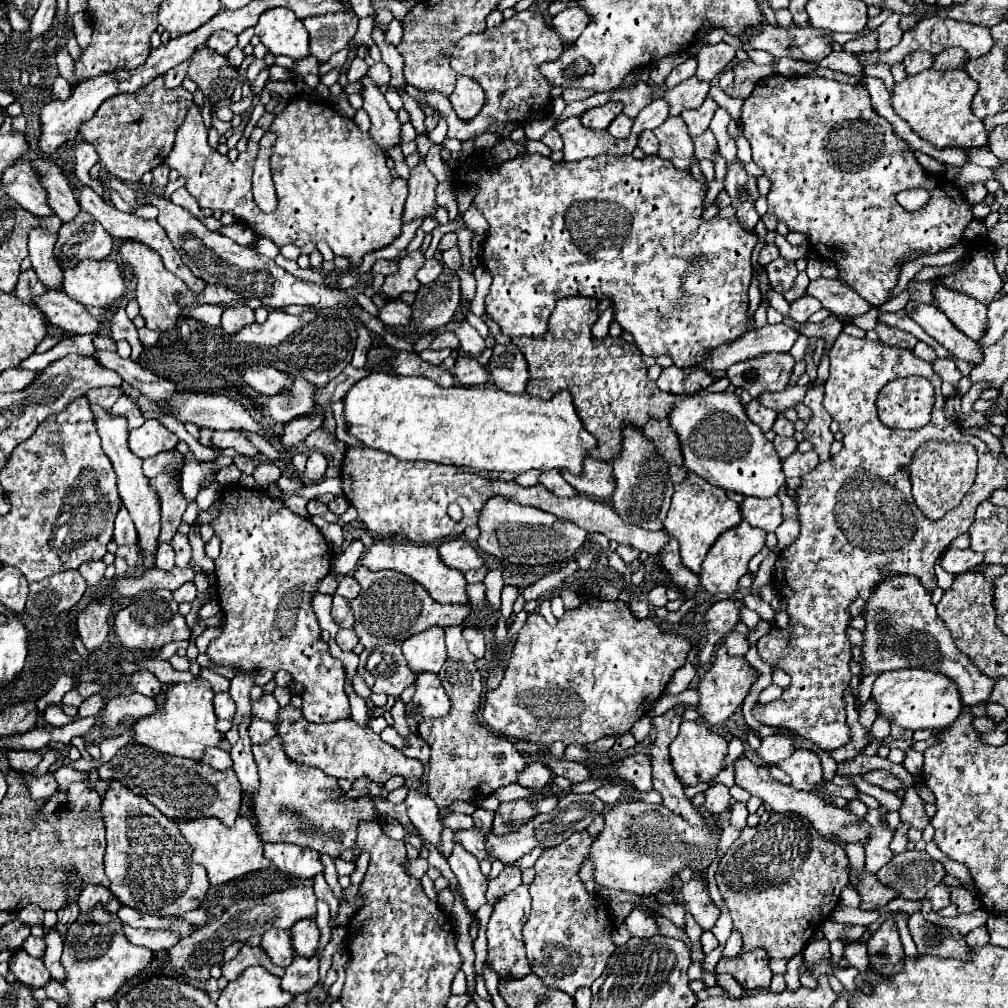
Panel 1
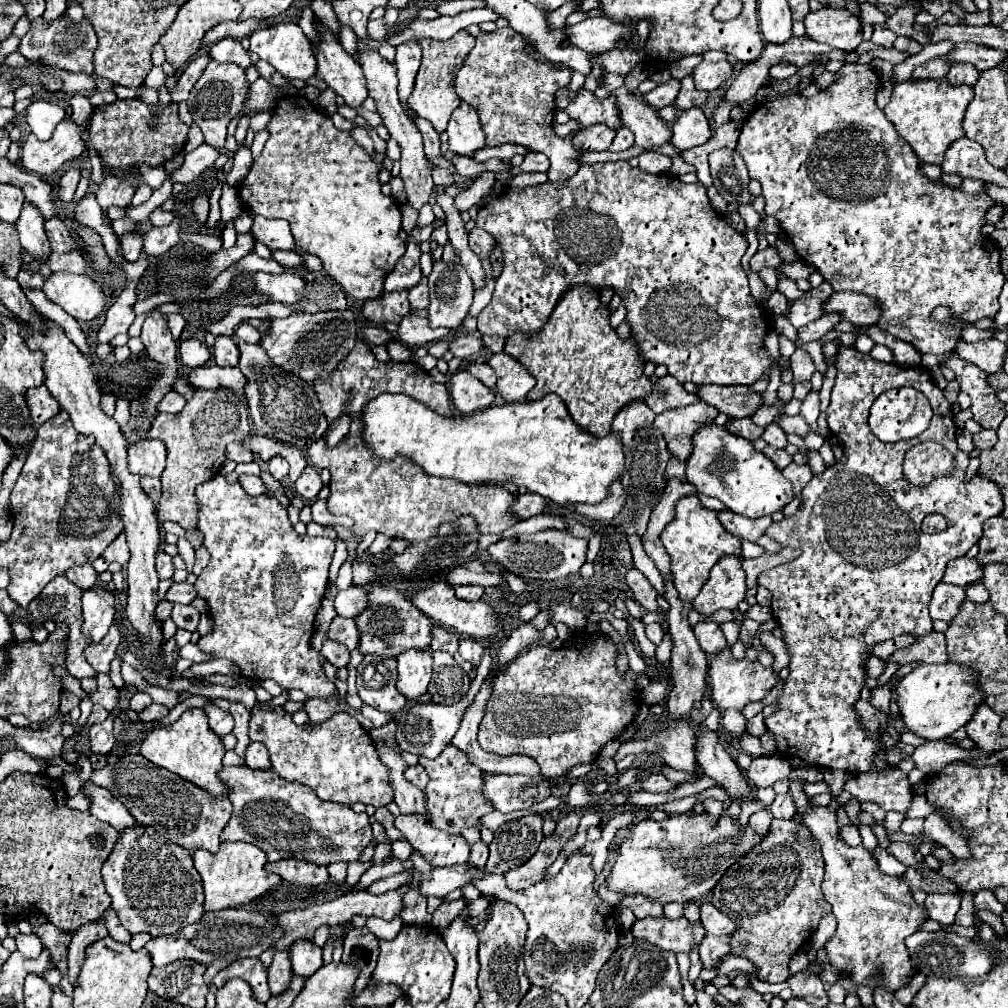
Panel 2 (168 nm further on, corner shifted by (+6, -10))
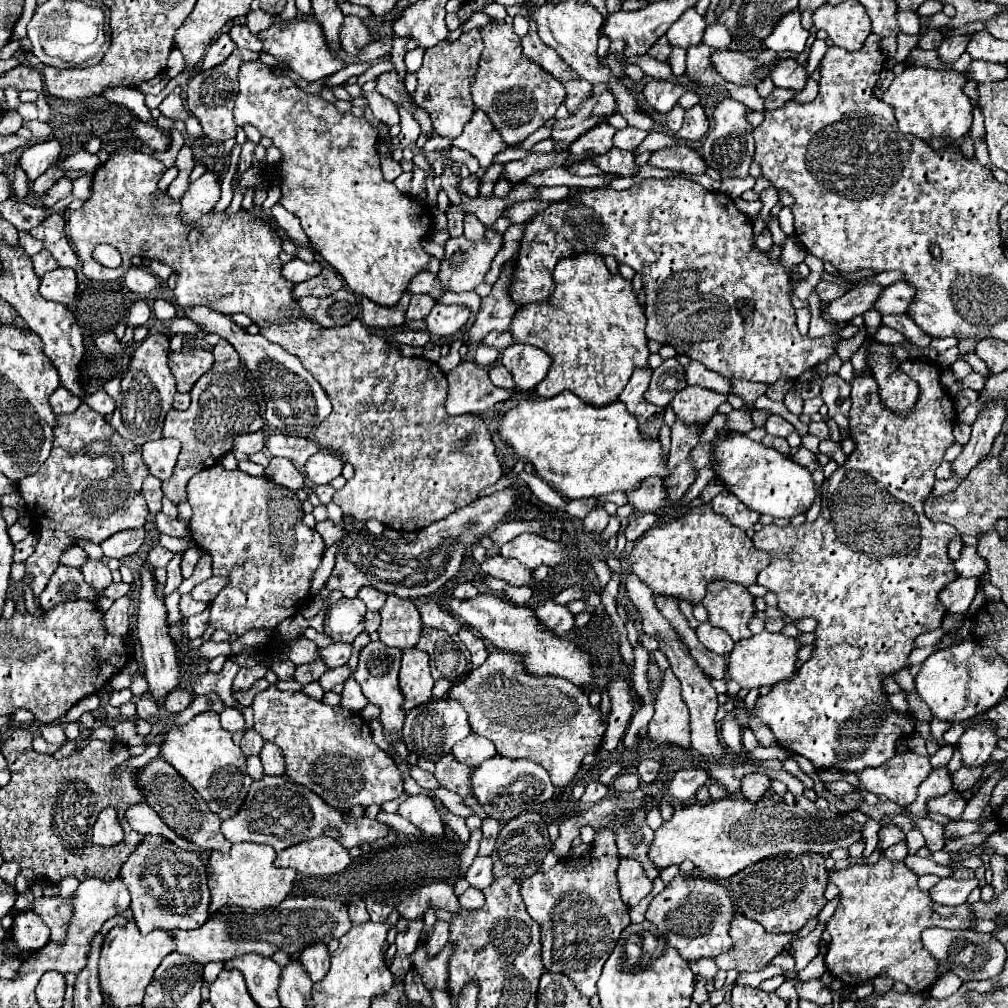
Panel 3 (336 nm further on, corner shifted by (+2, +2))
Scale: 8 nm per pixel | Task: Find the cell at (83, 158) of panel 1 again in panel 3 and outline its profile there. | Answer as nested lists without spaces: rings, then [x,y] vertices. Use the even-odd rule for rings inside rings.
[[[65,176],[65,180],[53,184],[53,188],[49,190],[49,194],[43,198],[43,208],[51,208],[55,202],[71,196],[71,190],[73,190],[73,182]]]

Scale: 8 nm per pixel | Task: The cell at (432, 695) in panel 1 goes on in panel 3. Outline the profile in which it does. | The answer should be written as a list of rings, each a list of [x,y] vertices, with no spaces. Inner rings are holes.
[[[429,700],[427,704],[413,708],[405,716],[405,726],[403,726],[403,738],[405,738],[407,748],[415,752],[417,756],[433,760],[433,762],[449,754],[457,742],[469,736],[469,732],[471,728],[467,724],[465,710],[455,700]]]

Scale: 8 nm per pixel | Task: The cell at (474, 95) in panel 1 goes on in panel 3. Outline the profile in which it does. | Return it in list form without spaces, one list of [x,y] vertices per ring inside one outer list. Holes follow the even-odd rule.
[[[477,110],[473,114],[473,120],[469,120],[463,134],[457,140],[453,140],[451,144],[465,150],[465,152],[469,152],[471,156],[475,156],[479,160],[481,168],[493,166],[495,156],[509,148],[501,140],[499,132],[493,128],[489,118],[485,116],[485,112],[481,112],[481,110]]]

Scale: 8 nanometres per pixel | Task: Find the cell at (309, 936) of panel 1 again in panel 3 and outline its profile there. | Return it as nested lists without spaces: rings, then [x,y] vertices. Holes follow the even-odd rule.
[[[311,944],[301,952],[301,964],[313,982],[319,982],[329,972],[329,952],[325,944]]]

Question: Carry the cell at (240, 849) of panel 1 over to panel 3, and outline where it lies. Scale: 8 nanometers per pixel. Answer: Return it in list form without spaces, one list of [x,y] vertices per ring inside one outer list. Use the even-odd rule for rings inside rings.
[[[239,842],[233,844],[231,852],[211,852],[209,858],[209,888],[211,888],[211,908],[215,914],[223,906],[239,906],[239,908],[273,908],[279,906],[293,890],[297,872],[291,868],[275,868],[275,850],[261,844]]]

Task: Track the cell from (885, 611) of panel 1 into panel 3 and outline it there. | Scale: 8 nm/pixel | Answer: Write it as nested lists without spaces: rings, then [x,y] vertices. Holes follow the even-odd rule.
[[[979,724],[977,728],[967,728],[959,740],[961,762],[965,768],[979,768],[989,764],[989,756],[997,746],[997,736],[989,732],[989,724]]]

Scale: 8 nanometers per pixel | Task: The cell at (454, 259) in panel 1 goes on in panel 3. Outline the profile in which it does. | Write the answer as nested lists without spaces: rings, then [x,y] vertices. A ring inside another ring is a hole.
[[[449,206],[447,208],[447,212],[445,212],[445,216],[447,216],[447,222],[449,222],[449,234],[451,236],[461,236],[463,234],[463,216],[465,216],[465,212],[459,208],[459,206]]]

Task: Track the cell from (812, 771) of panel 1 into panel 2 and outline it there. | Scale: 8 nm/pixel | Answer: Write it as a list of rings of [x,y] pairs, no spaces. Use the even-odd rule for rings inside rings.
[[[801,778],[791,780],[789,794],[795,802],[797,814],[803,818],[803,824],[809,828],[813,838],[821,842],[825,858],[823,894],[825,900],[829,900],[833,906],[833,914],[837,918],[837,930],[825,944],[827,960],[865,986],[873,986],[869,976],[883,966],[885,986],[887,990],[895,992],[915,974],[915,964],[909,960],[909,952],[903,940],[917,932],[919,924],[927,918],[927,912],[923,906],[915,904],[909,886],[901,878],[879,872],[877,862],[869,850],[863,846],[851,848],[845,844],[845,840],[839,836],[837,814],[829,806],[811,804],[811,798],[803,790],[805,784],[807,782]]]

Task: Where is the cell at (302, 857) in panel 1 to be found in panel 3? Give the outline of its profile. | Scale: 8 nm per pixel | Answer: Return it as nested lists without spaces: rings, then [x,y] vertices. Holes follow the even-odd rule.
[[[319,836],[289,846],[275,858],[277,868],[293,868],[305,876],[331,876],[343,872],[353,858],[337,840]]]

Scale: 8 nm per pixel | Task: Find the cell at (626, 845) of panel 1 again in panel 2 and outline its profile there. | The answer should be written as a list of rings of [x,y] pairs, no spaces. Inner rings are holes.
[[[681,814],[661,822],[647,818],[639,824],[629,824],[627,830],[631,836],[621,838],[605,884],[623,896],[643,894],[659,904],[683,904],[685,900],[703,898],[713,890],[733,860],[765,836],[755,834],[751,826],[741,830],[739,822],[729,816],[715,818],[711,814]]]

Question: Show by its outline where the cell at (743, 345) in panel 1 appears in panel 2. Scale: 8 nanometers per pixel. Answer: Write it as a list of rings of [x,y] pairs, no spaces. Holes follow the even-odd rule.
[[[821,316],[819,320],[803,326],[797,330],[797,336],[799,336],[799,342],[813,342],[813,340],[819,340],[823,334],[827,334],[835,324],[837,324],[837,316]]]

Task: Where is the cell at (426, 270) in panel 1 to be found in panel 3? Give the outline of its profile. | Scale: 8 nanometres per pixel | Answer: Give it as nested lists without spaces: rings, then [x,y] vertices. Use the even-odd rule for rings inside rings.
[[[411,294],[411,304],[407,308],[407,322],[411,322],[411,320],[423,320],[431,312],[433,304],[435,304],[435,300],[431,296]]]

